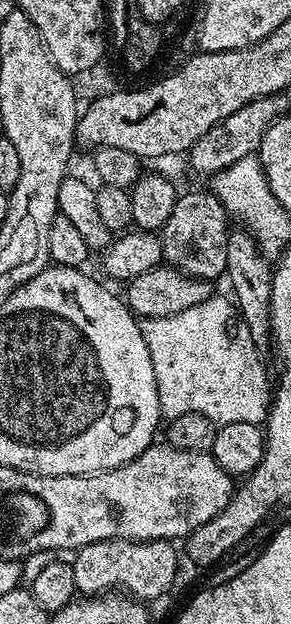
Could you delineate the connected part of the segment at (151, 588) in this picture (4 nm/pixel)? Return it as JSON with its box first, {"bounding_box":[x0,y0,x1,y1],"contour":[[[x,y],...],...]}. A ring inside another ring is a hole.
{"bounding_box":[70,540,181,602],"contour":[[[103,540],[75,549],[70,563],[77,593],[99,596],[119,590],[141,602],[156,600],[172,588],[180,568],[181,553],[171,540]]]}

